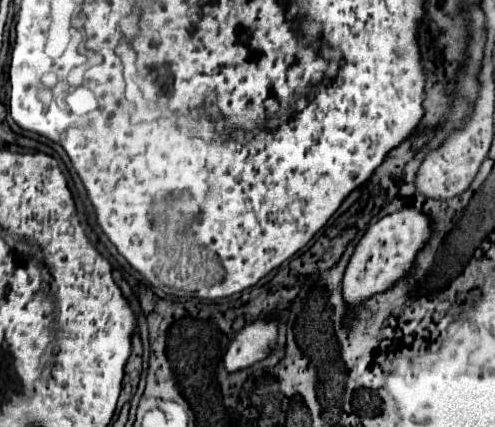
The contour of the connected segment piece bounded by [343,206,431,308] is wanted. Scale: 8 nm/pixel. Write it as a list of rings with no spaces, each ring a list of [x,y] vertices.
[[[404,207],[399,212],[393,212],[389,216],[383,216],[375,224],[367,228],[367,232],[357,242],[351,260],[347,264],[345,276],[343,276],[343,298],[353,308],[359,306],[363,300],[377,292],[385,292],[391,288],[401,276],[407,274],[407,270],[413,266],[415,254],[419,248],[425,246],[429,232],[429,220],[425,214]]]

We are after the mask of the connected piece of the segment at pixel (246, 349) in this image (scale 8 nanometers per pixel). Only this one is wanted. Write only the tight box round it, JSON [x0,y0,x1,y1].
[223,318,277,372]

